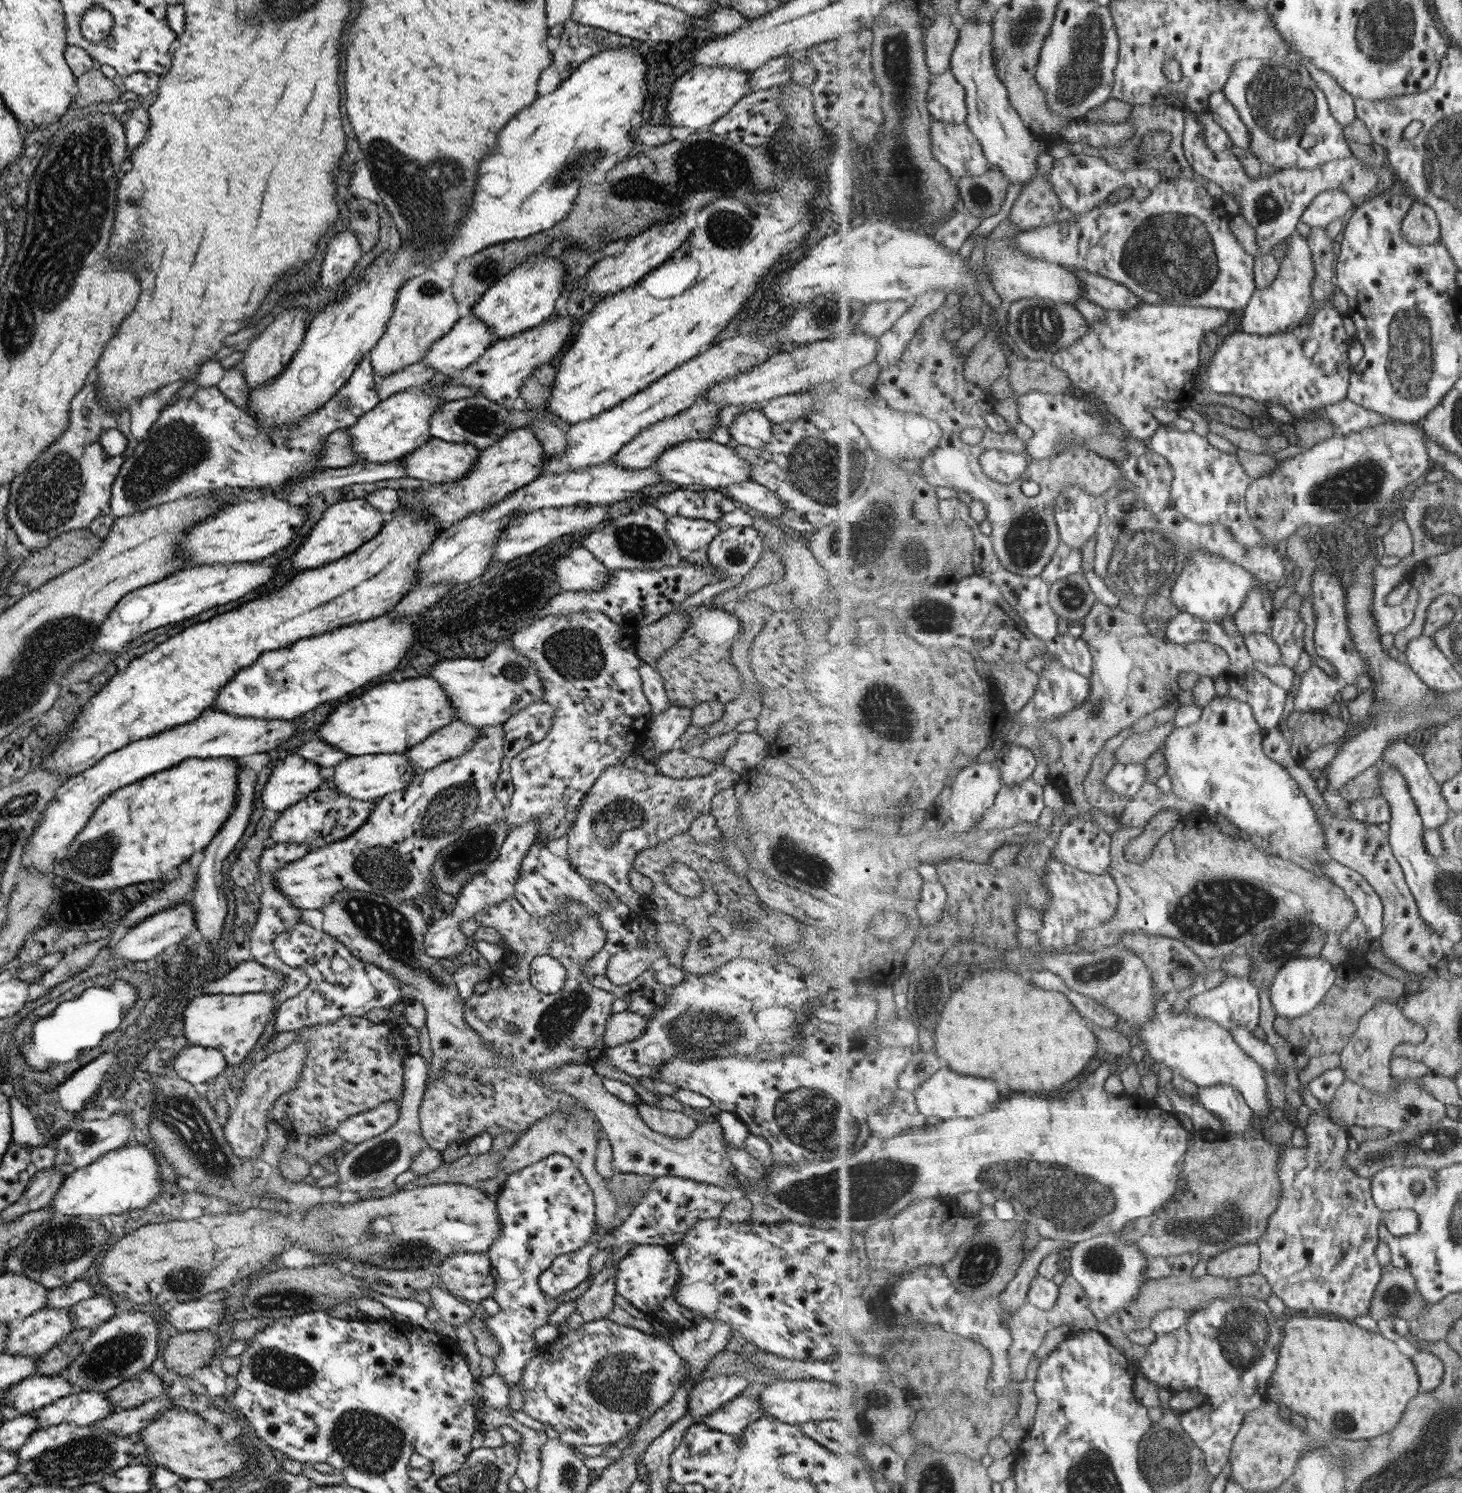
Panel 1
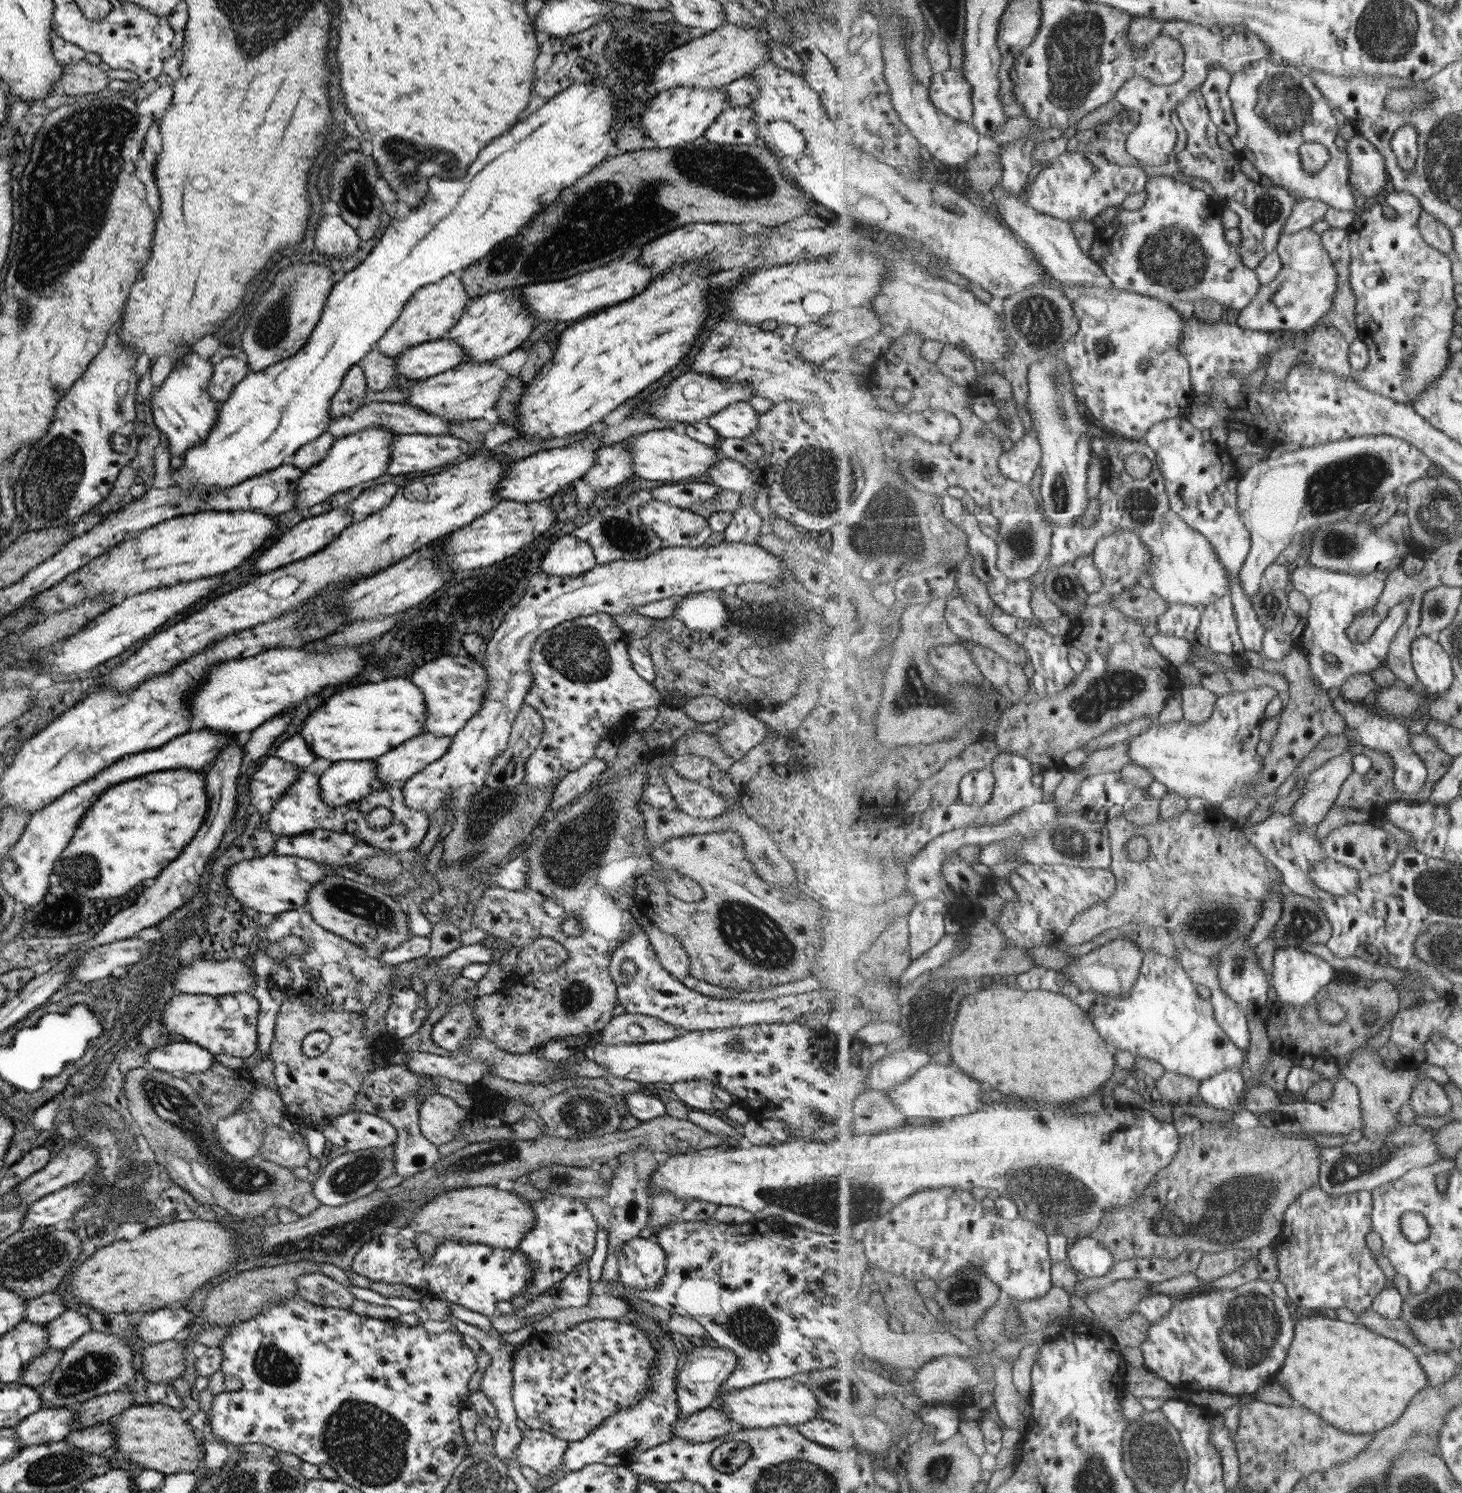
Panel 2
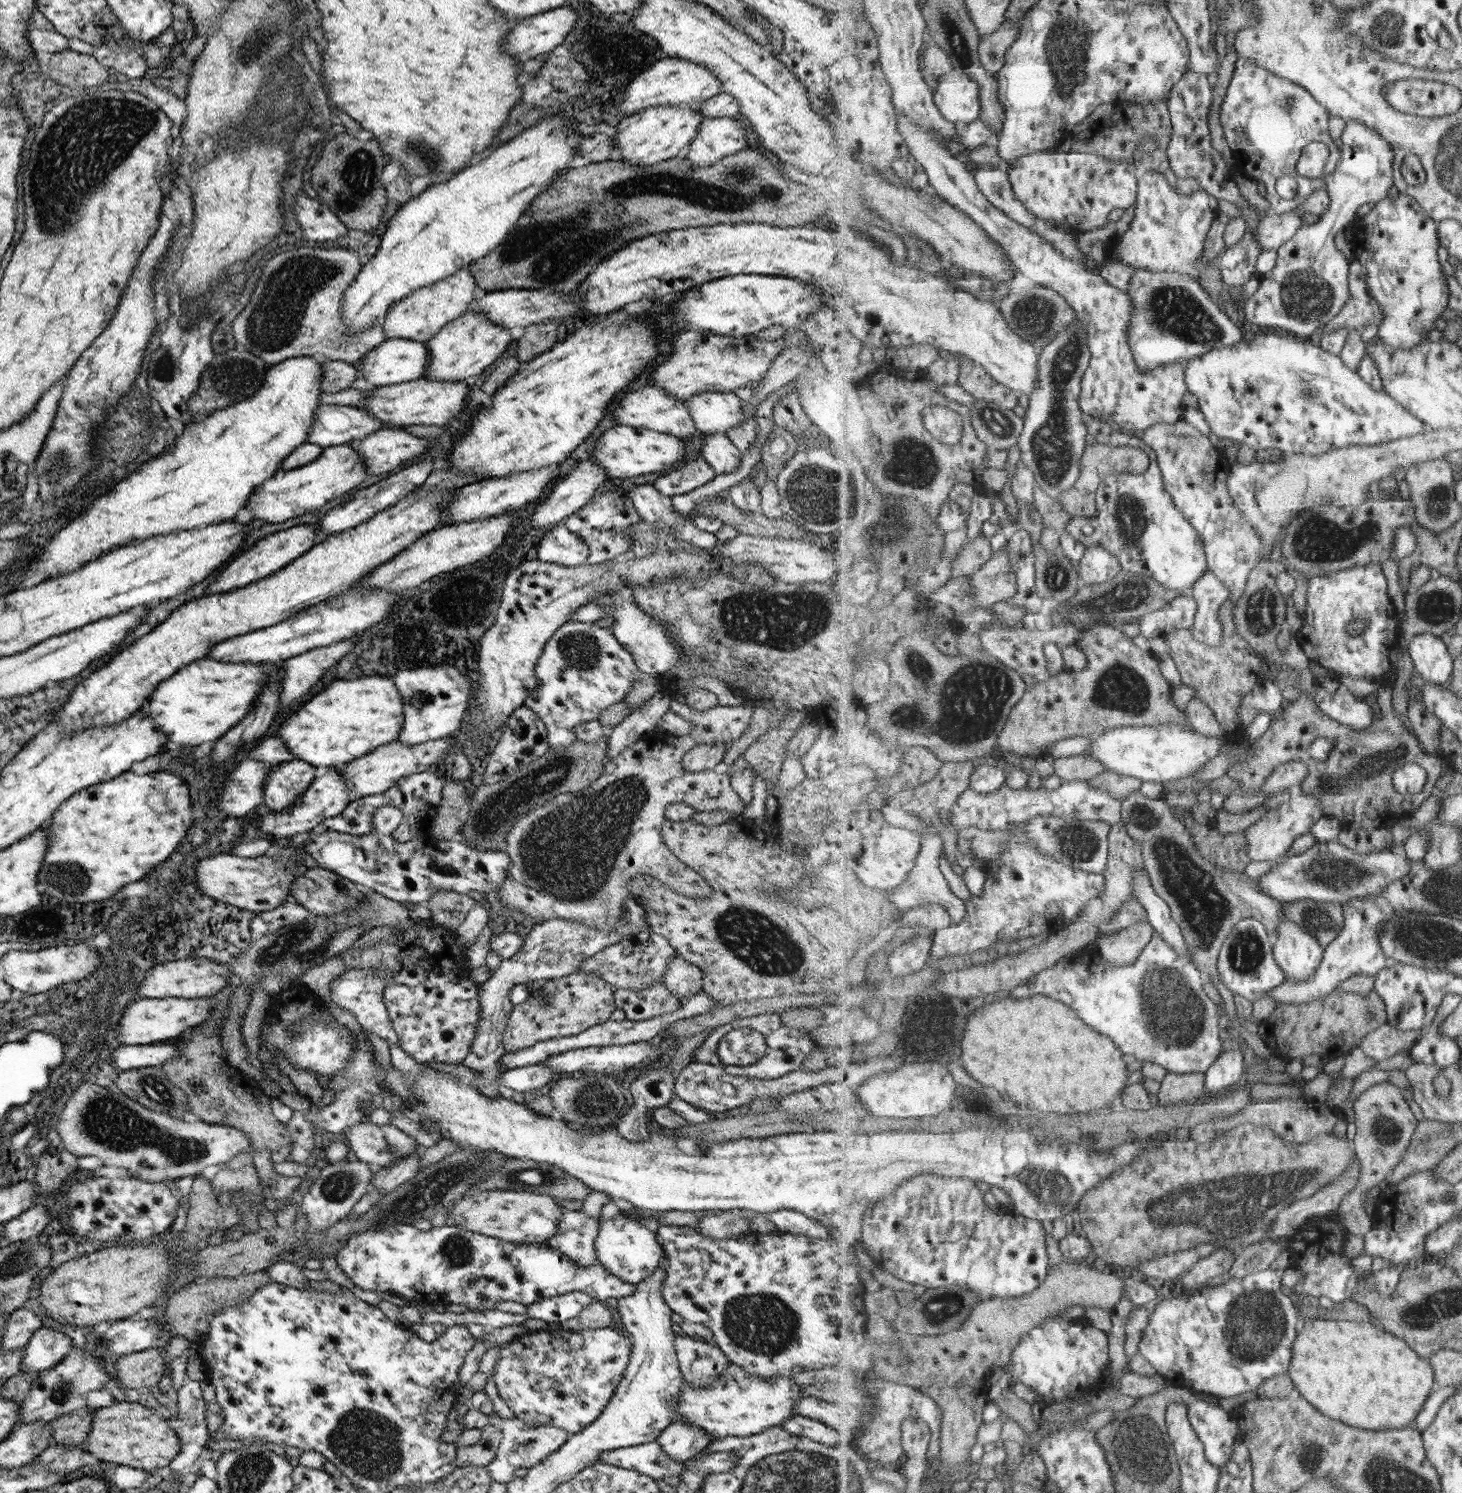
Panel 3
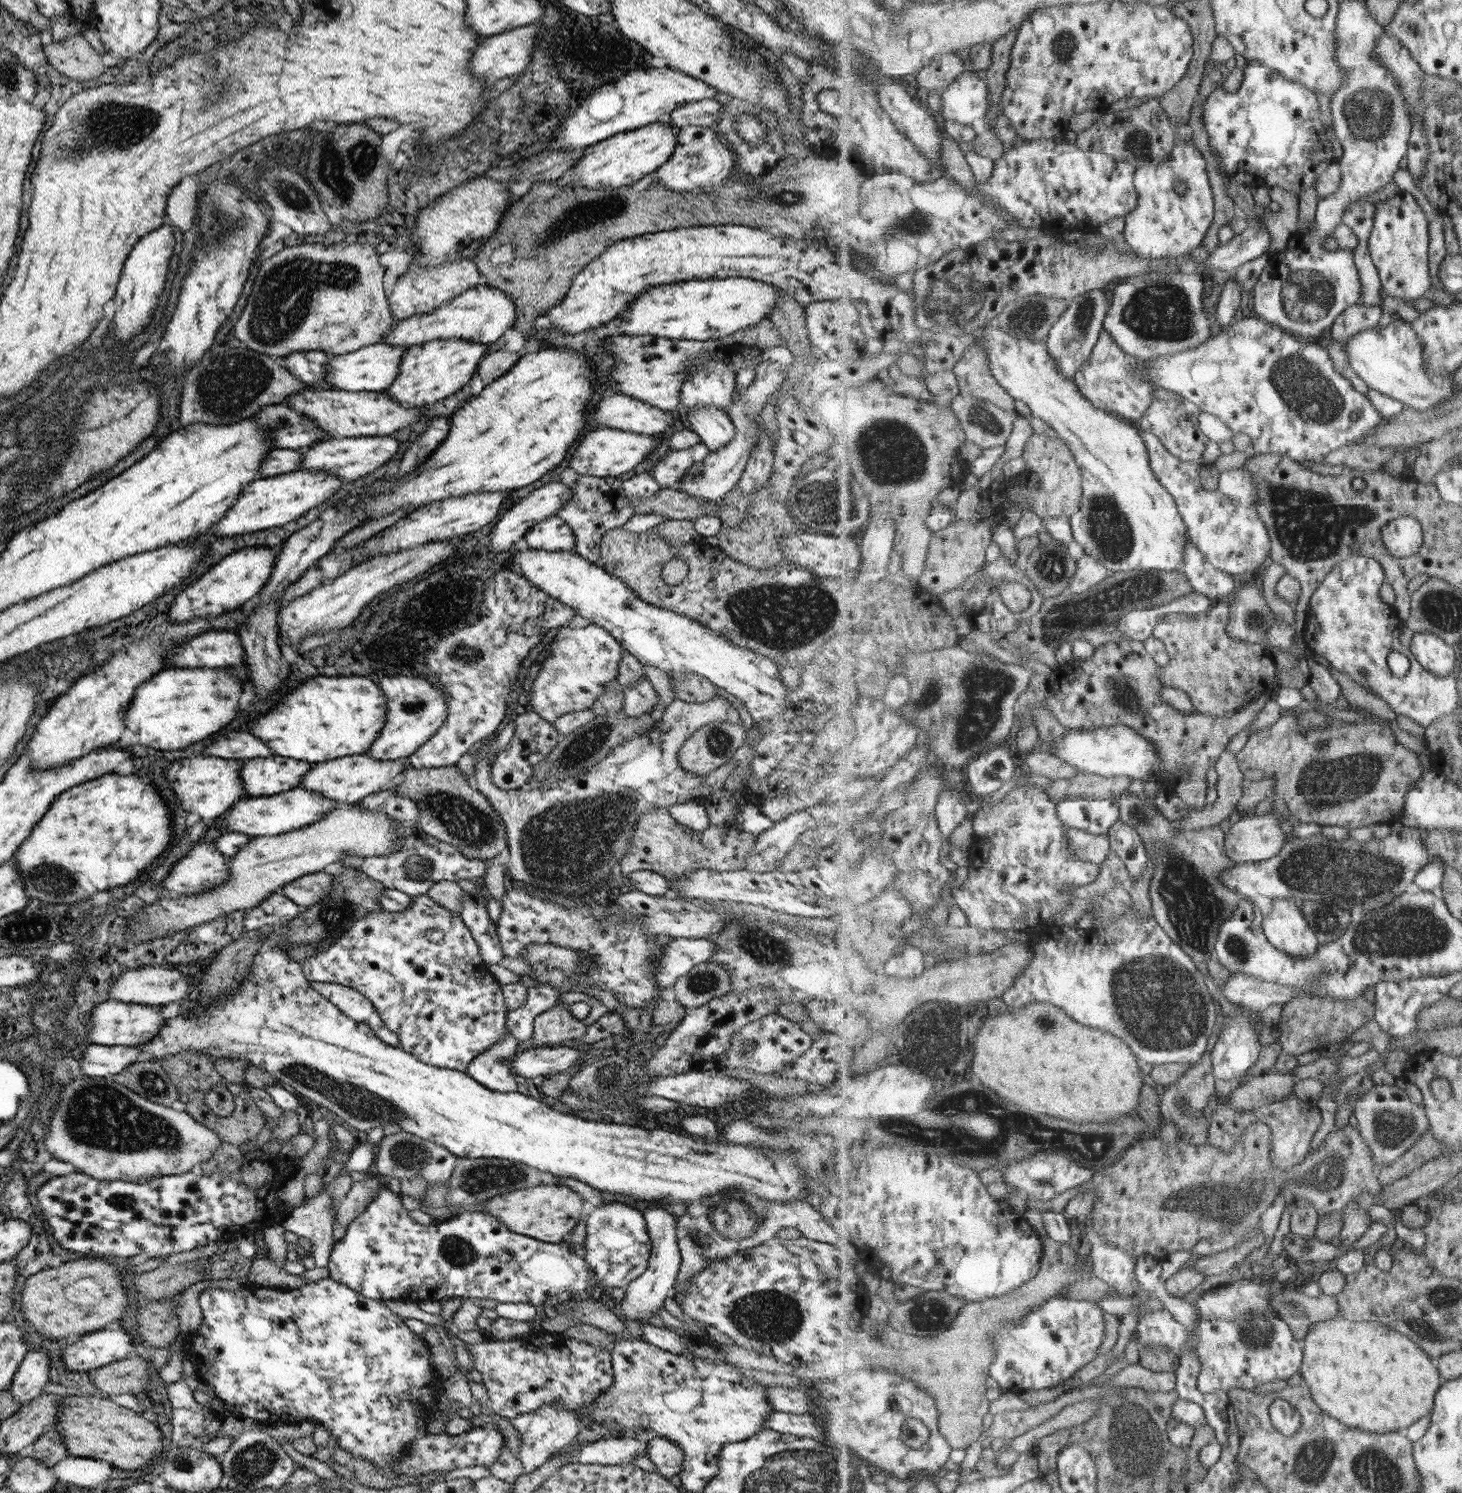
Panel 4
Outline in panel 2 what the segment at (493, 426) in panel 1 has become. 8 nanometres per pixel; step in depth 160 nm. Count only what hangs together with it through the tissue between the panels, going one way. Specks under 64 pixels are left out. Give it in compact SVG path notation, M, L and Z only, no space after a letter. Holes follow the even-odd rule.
M371 402L367 405L360 406L351 415L343 415L335 418L330 416L325 432L334 439L337 439L343 438L347 434L355 434L354 432L363 430L365 427L375 425L381 429L389 429L390 431L396 432L397 435L430 434L431 436L436 436L437 434L449 435L449 429L453 424L456 424L455 420L445 420L445 418L441 420L439 416L421 412L417 408L409 408L409 404Z

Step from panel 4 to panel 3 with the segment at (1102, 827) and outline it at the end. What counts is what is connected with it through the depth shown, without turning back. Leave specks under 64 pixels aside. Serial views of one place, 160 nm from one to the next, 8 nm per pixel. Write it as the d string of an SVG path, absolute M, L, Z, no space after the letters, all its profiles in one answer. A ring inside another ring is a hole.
M1084 780L1064 781L1057 789L1045 790L1044 787L1038 789L1030 789L1027 786L1022 787L1020 790L1009 788L1005 783L999 790L990 793L981 793L971 788L967 789L961 796L959 796L957 804L953 806L951 812L951 822L957 830L969 826L977 826L983 830L1000 831L1003 829L1008 830L1011 824L1030 821L1037 815L1057 815L1058 817L1067 817L1077 820L1077 822L1106 822L1111 826L1121 822L1121 799L1117 799L1106 790L1093 788L1089 782Z

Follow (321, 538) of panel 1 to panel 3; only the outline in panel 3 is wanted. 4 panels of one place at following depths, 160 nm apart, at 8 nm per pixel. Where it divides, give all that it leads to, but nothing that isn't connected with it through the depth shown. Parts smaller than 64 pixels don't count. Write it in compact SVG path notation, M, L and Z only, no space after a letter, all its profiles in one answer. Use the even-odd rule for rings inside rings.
M293 526L277 531L258 541L255 541L249 550L238 551L237 556L233 556L227 565L217 571L217 579L205 588L199 597L209 596L232 591L241 588L250 582L256 582L264 576L269 576L272 572L279 570L282 566L288 565L292 560L307 552L316 544L318 528L315 526Z

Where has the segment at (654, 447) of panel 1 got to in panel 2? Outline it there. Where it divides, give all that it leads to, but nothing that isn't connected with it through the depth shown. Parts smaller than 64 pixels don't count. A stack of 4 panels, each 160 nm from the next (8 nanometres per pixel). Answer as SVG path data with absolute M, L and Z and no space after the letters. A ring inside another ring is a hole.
M623 441L613 446L601 447L597 449L595 453L595 461L591 465L591 468L581 476L579 479L592 491L601 491L606 488L613 487L615 484L627 480L634 474L633 467L631 463L631 458L629 458L629 452L623 448Z

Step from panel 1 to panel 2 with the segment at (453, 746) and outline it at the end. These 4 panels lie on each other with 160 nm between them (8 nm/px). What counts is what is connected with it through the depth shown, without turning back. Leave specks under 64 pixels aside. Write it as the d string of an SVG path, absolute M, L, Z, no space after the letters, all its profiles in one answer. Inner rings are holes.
M421 733L373 759L376 775L387 785L401 784L443 756L452 737Z

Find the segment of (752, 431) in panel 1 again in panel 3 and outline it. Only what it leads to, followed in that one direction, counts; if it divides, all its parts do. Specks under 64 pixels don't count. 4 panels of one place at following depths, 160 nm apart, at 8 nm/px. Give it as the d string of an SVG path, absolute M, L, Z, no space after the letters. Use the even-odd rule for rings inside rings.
M707 392L686 399L693 429L699 434L725 432L743 421L741 403L735 393Z

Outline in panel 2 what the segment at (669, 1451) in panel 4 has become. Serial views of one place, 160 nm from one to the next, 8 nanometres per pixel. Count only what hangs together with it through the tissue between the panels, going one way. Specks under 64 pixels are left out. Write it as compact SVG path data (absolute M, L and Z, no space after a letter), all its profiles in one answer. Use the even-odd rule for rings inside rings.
M710 1405L685 1419L675 1420L671 1425L671 1432L672 1438L698 1443L723 1436L723 1433L738 1430L738 1428L735 1422L731 1422L719 1408Z

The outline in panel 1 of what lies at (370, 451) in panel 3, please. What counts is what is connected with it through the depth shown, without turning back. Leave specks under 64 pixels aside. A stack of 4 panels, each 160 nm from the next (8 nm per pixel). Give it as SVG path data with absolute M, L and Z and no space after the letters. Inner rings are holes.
M429 438L423 447L419 447L408 453L402 462L406 470L406 476L418 479L419 483L441 484L442 482L453 482L463 478L474 467L477 461L478 451L467 443L451 443Z

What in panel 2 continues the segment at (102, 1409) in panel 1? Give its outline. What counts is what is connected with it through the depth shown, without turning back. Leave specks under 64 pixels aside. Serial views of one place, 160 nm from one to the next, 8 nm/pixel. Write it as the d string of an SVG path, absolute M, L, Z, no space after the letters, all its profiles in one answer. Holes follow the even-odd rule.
M40 1408L25 1417L15 1426L20 1448L29 1445L45 1444L49 1441L62 1441L77 1429L80 1424L73 1417L76 1408Z

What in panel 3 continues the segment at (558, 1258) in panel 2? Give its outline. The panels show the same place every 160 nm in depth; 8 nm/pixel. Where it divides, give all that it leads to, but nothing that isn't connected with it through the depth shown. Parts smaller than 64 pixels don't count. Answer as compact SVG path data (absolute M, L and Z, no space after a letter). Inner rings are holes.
M563 1210L556 1222L555 1234L544 1243L577 1266L591 1266L597 1261L594 1240L599 1223L599 1217L590 1217L581 1211Z

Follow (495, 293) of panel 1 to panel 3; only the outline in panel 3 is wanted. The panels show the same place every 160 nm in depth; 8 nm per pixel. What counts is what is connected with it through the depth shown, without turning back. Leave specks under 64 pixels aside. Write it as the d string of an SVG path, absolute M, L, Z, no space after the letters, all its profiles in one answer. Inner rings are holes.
M465 311L455 320L441 327L429 340L423 342L428 348L428 366L421 380L441 380L441 382L472 381L483 373L489 364L493 364L508 343L512 341L509 329L492 323L485 315L475 311Z

